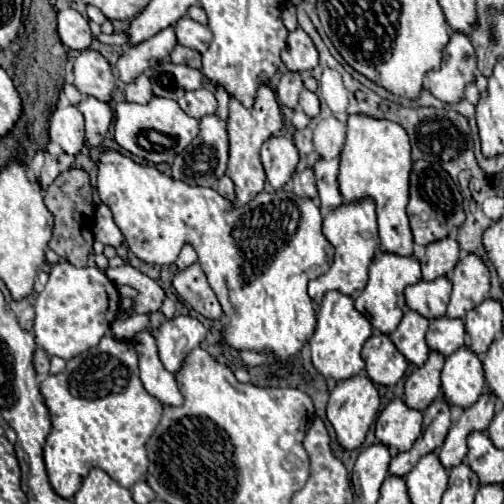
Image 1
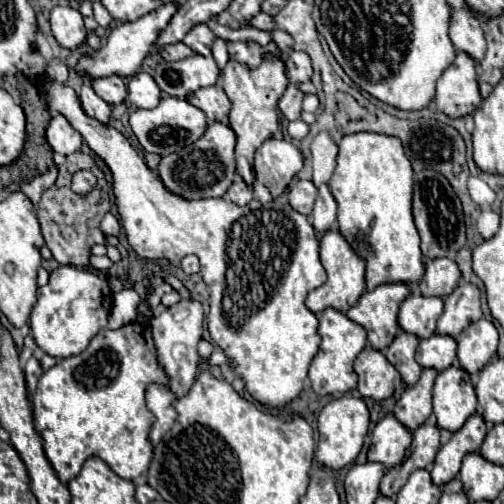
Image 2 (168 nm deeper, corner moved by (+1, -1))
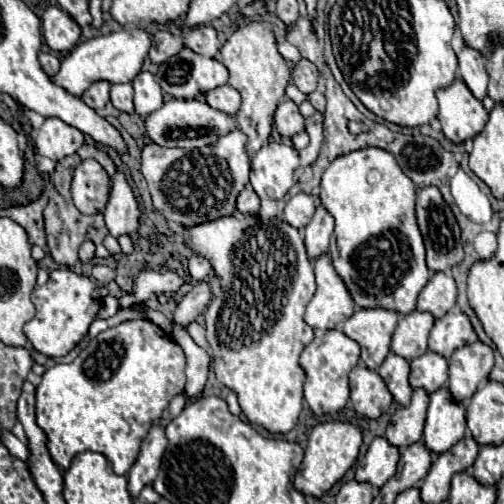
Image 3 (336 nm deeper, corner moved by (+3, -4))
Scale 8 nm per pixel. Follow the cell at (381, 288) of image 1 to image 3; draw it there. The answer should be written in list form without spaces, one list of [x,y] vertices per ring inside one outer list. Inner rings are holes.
[[[359,308],[349,320],[343,322],[341,330],[345,336],[361,346],[361,360],[369,370],[377,370],[389,354],[393,328],[397,326],[397,314],[391,310]]]

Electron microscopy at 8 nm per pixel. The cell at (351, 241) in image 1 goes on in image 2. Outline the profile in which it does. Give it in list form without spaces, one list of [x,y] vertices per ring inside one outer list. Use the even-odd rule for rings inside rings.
[[[329,229],[321,237],[321,263],[327,271],[327,281],[307,295],[305,305],[313,313],[323,311],[325,307],[335,307],[335,309],[347,313],[347,309],[351,305],[355,305],[355,301],[365,291],[365,261],[363,261],[363,257],[359,257],[359,253],[343,237],[343,233],[339,233],[339,229]]]

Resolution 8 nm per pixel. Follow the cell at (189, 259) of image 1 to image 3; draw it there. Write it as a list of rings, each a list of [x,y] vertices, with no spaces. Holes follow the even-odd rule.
[[[195,256],[189,260],[189,274],[195,278],[195,280],[205,280],[207,274],[211,272],[211,264],[209,260],[205,260],[205,256]]]

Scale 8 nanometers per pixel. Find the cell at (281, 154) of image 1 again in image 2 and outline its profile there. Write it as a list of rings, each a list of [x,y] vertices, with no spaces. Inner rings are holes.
[[[267,139],[255,155],[255,177],[269,187],[273,197],[279,197],[295,173],[303,167],[299,149],[285,139]]]

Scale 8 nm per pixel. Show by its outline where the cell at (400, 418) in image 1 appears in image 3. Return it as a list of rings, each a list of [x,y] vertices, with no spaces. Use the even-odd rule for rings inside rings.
[[[375,438],[365,454],[365,458],[357,464],[355,480],[365,480],[379,490],[397,470],[399,450],[393,448],[385,438]]]

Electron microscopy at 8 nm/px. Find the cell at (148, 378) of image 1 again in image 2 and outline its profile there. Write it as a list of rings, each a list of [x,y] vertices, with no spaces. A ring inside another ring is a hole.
[[[151,383],[147,387],[147,407],[157,417],[157,421],[149,433],[149,439],[153,445],[157,445],[159,439],[163,437],[163,433],[169,431],[171,425],[175,423],[175,419],[177,419],[175,401],[177,401],[177,397],[175,397],[175,393],[171,393],[171,389],[157,385],[157,383]]]

